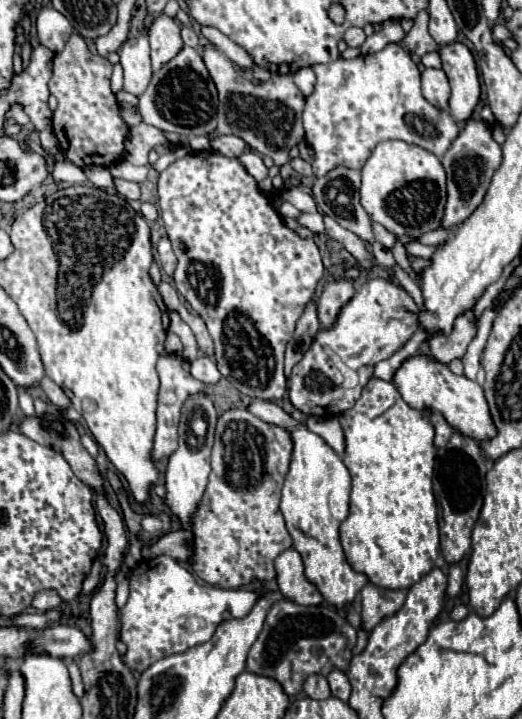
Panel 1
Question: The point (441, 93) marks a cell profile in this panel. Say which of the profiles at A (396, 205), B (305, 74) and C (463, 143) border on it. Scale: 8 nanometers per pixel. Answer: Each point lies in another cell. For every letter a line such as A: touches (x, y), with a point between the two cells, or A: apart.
A: apart
B: apart
C: apart

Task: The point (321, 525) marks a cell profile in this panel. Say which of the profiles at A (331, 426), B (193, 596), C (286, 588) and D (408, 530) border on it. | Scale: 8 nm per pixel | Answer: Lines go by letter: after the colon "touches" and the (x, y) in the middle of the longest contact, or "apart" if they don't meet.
A: touches (323, 439)
B: apart
C: touches (304, 574)
D: touches (344, 520)

